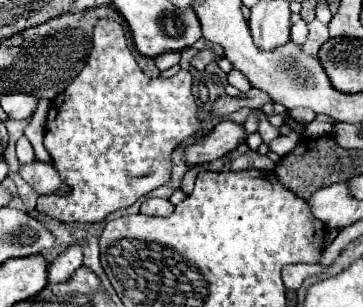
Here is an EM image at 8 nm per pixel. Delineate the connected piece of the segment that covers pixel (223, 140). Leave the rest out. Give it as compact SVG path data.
M220 122L212 132L194 140L184 148L184 162L190 166L222 158L226 152L234 150L240 140L246 140L246 130L234 122Z

